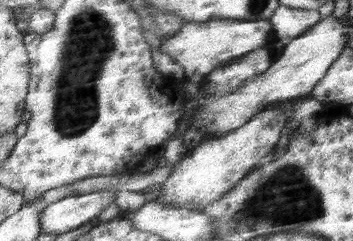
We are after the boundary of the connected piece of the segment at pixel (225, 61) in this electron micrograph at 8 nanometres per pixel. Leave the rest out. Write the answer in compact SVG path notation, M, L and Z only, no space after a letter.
M220 18L210 22L190 22L174 37L164 38L162 52L177 61L192 82L203 82L212 71L238 62L241 58L264 47L273 47L278 39L271 19L250 21L240 18Z

